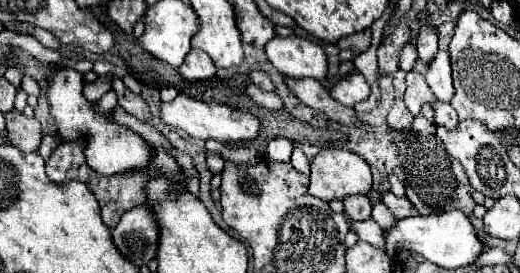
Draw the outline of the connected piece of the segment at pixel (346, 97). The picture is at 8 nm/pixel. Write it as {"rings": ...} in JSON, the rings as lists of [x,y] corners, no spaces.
{"rings":[[[355,73],[355,75],[339,81],[331,89],[331,97],[335,97],[339,103],[343,103],[347,107],[353,107],[359,101],[365,101],[369,97],[369,93],[371,93],[371,89],[361,73]]]}

